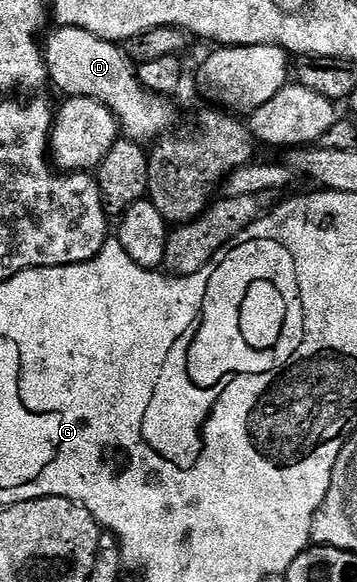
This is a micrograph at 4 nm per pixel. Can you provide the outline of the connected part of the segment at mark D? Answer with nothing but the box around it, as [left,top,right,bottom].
[44,26,178,144]

